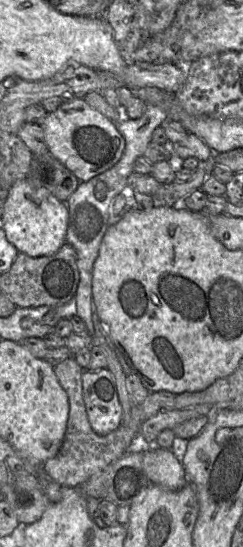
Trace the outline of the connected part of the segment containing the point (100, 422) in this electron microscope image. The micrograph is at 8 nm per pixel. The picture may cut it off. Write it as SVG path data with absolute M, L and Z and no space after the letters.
M109 369L84 370L82 390L92 429L100 435L116 430L121 423L123 409L119 401L115 378Z

